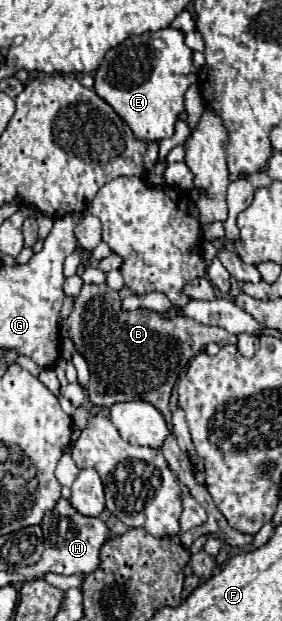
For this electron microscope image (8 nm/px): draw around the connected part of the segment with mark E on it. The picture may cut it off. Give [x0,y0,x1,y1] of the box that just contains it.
[95,28,195,140]

